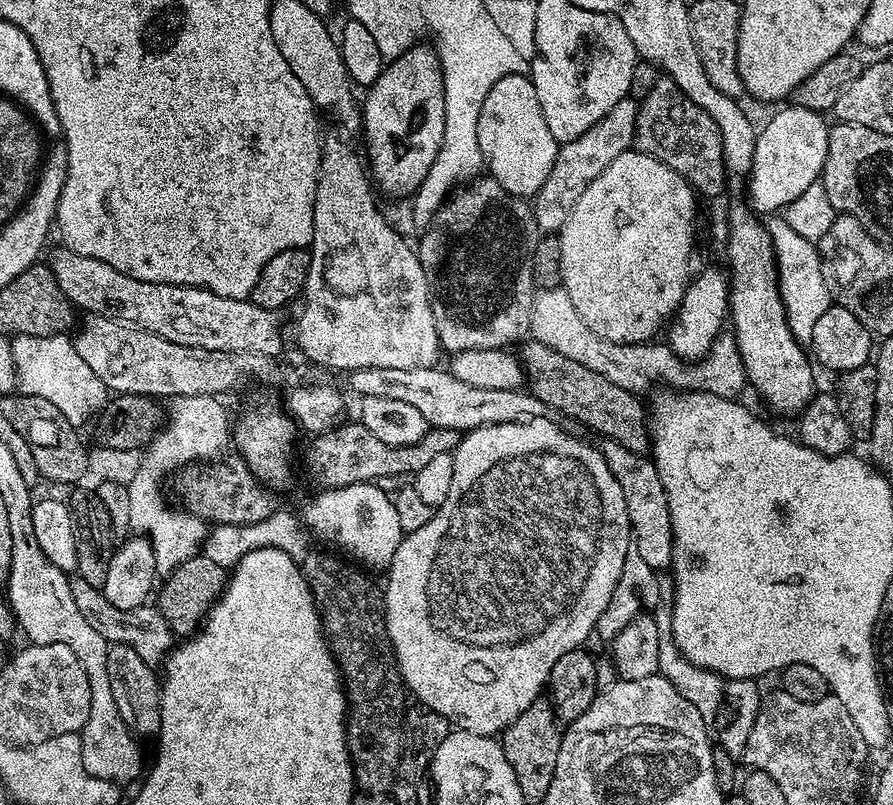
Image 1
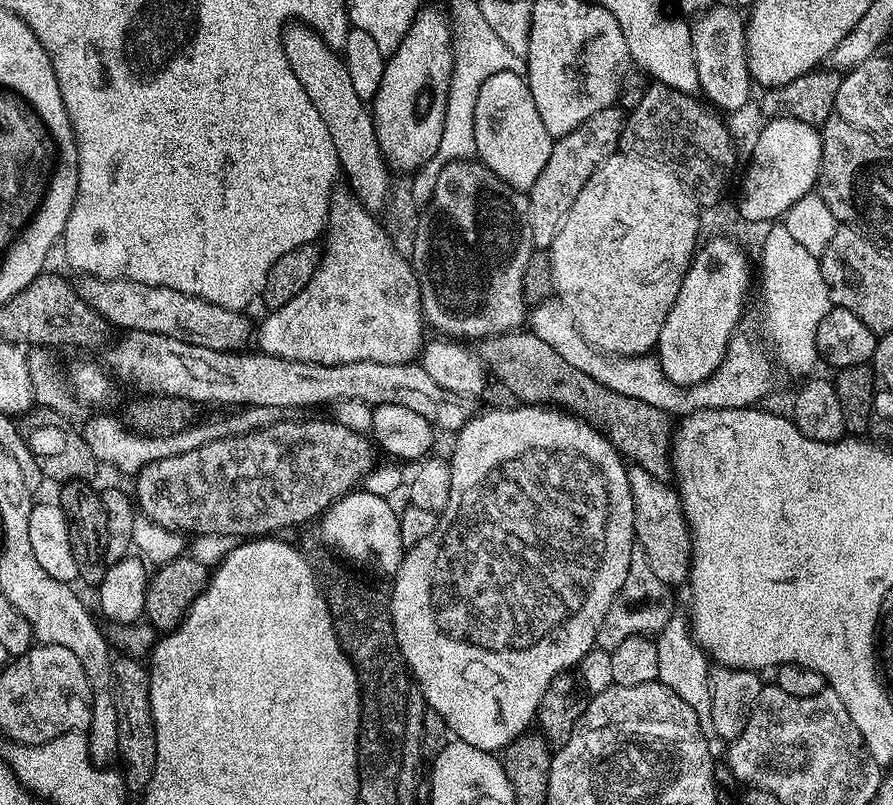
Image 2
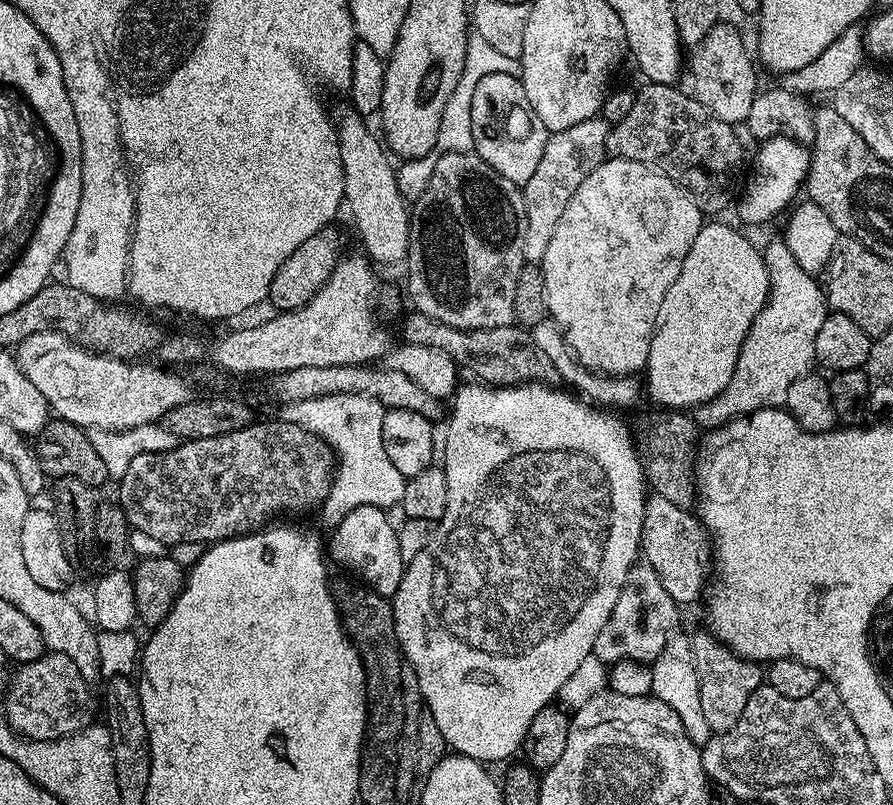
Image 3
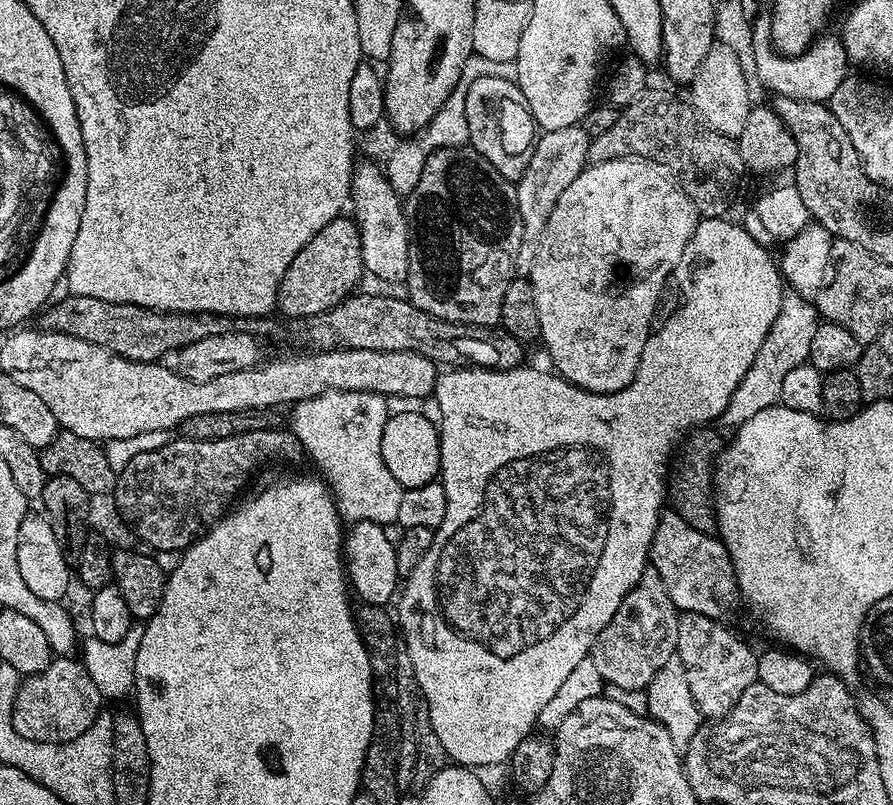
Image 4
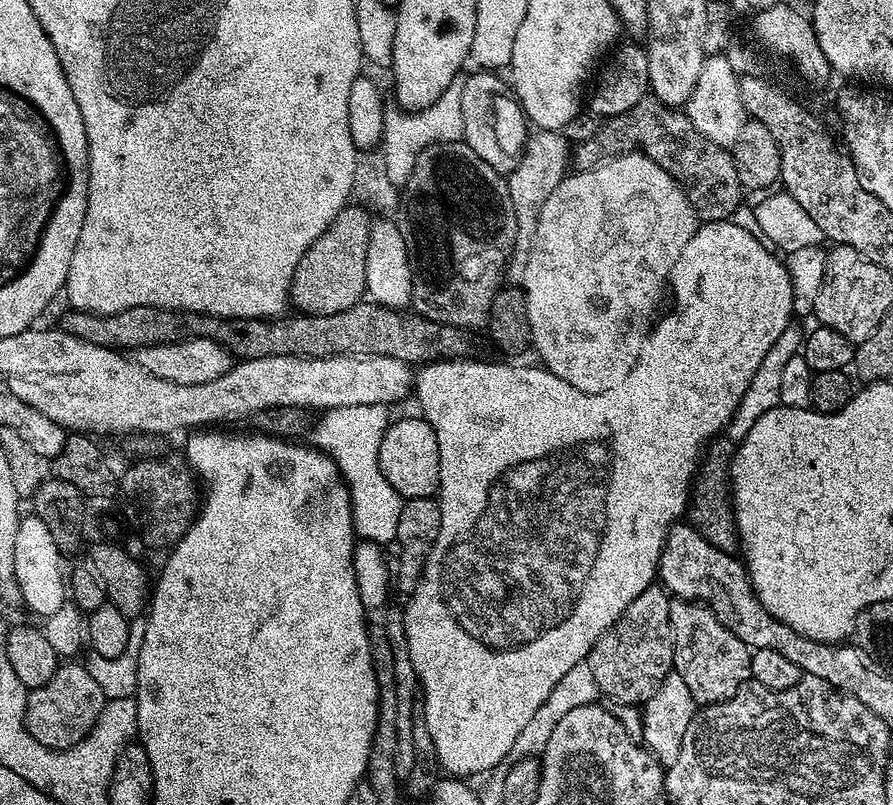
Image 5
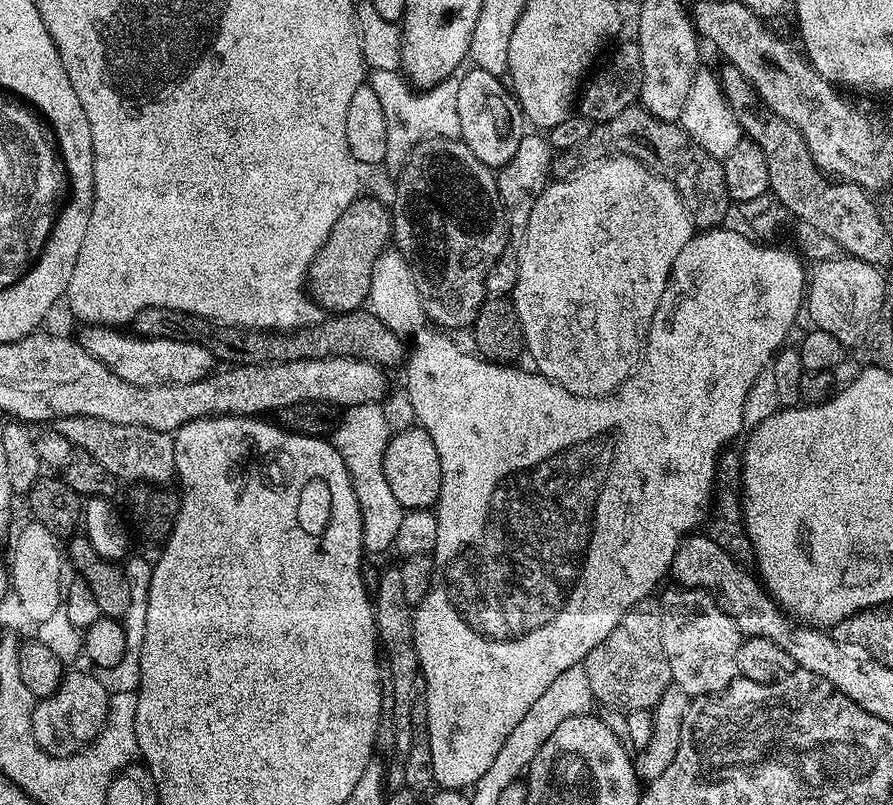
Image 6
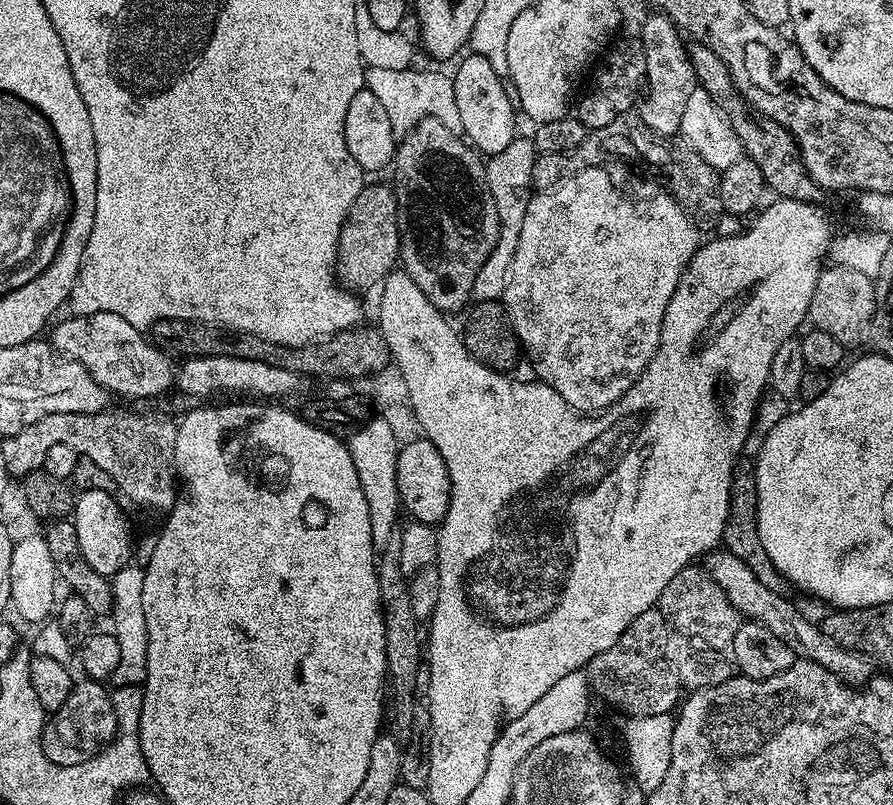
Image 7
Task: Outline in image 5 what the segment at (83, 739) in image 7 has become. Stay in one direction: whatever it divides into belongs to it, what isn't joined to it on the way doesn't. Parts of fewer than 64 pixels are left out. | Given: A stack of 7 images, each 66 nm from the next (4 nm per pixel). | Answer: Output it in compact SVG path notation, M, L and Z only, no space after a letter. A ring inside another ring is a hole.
M64 662L57 667L54 678L44 686L31 689L24 711L26 730L40 743L41 749L73 748L96 724L105 706L102 686L90 678L83 663Z

